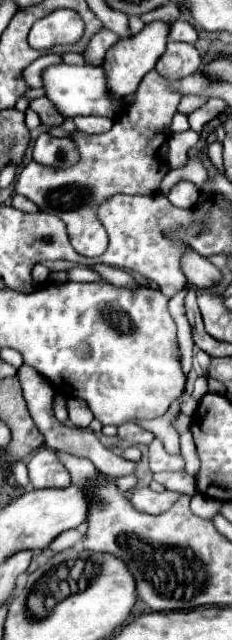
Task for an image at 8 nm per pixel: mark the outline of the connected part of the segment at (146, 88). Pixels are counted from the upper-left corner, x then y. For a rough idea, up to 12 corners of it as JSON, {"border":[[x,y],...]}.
{"border":[[148,71],[108,133],[70,135],[74,167],[30,161],[16,193],[102,255],[96,207],[154,195],[182,95]]}

